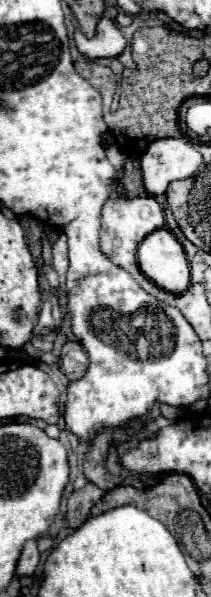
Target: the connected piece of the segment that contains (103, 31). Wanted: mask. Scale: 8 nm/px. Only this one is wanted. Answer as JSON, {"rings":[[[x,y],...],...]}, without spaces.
{"rings":[[[102,17],[98,27],[96,27],[96,37],[88,39],[88,37],[74,37],[76,47],[82,55],[90,57],[90,59],[98,59],[98,57],[118,57],[122,53],[122,49],[126,47],[126,39],[120,33],[120,29],[116,27],[116,23],[108,17]]]}

